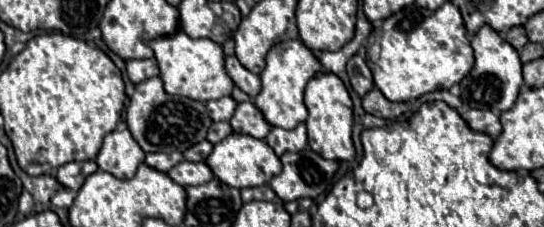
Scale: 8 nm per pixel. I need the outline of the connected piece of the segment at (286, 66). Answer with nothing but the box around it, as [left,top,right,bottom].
[253,39,321,129]

